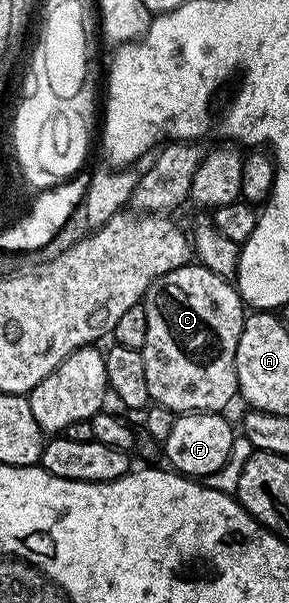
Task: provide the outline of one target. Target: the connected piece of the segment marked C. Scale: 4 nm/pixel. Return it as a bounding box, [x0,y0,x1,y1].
[141,262,247,414]

